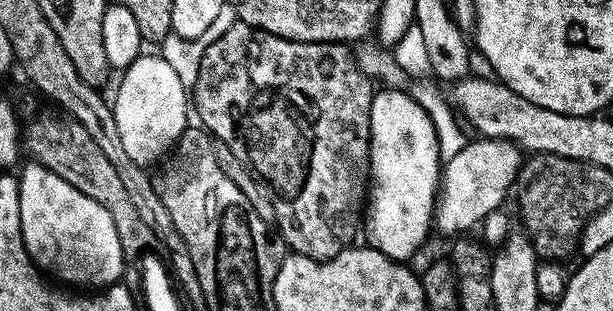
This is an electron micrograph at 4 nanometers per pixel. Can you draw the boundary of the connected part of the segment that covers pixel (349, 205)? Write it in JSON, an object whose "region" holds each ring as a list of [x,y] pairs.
{"region":[[[235,23],[215,43],[207,47],[203,59],[199,63],[199,79],[193,84],[191,101],[197,104],[197,117],[202,126],[217,141],[227,143],[231,151],[235,151],[239,163],[247,166],[253,176],[269,190],[273,198],[273,216],[275,225],[281,228],[279,237],[292,252],[302,253],[316,261],[329,261],[343,250],[350,248],[357,237],[357,229],[363,225],[363,210],[367,205],[369,188],[369,124],[371,123],[371,103],[375,92],[374,82],[357,64],[354,54],[348,53],[341,43],[310,43],[308,41],[288,41],[262,29],[254,29],[252,25]]]}

